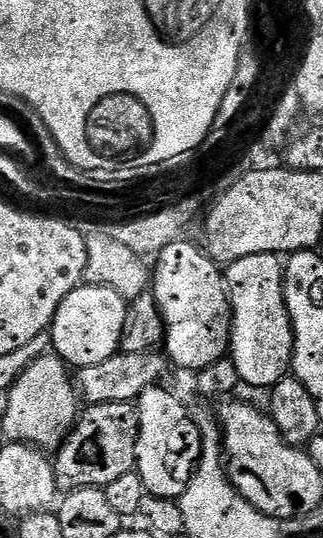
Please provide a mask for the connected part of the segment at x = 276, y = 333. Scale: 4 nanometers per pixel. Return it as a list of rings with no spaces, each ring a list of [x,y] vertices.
[[[279,253],[248,254],[225,269],[230,294],[232,329],[230,350],[243,385],[269,390],[291,371],[294,363],[294,326],[286,309],[286,273]]]

